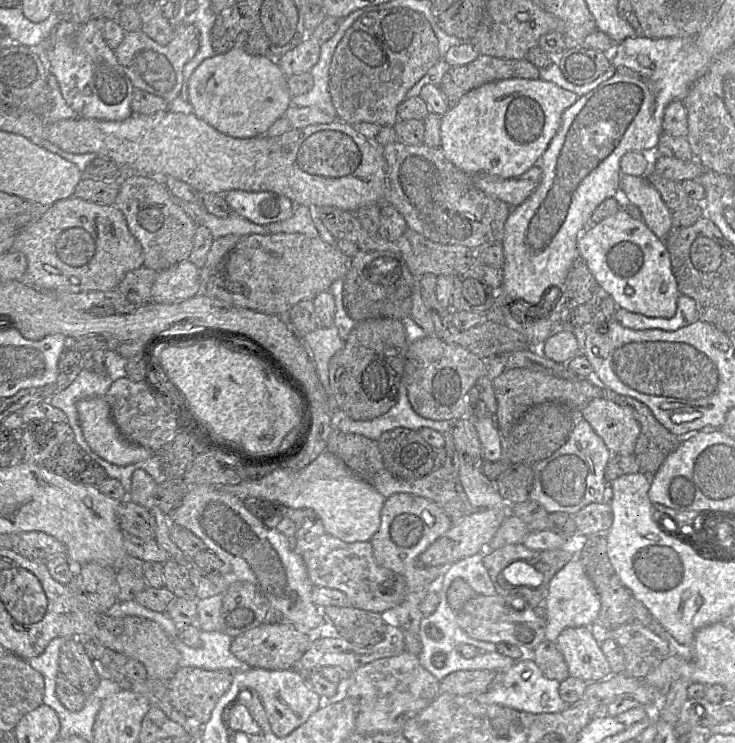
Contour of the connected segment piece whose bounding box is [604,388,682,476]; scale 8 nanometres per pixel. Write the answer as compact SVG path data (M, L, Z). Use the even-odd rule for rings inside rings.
M604 388L604 397L629 409L640 425L634 456L640 471L653 476L680 445L682 438L672 434L653 416L651 410L643 403L628 396L620 395Z

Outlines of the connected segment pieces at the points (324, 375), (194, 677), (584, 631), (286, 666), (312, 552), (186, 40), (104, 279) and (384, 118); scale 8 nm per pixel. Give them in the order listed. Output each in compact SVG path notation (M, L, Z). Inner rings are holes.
M344 278L332 283L329 291L335 300L335 318L332 327L319 327L300 337L310 353L316 373L325 391L331 394L329 361L341 350L356 322L349 317L343 305Z
M196 667L178 668L168 681L168 693L174 708L195 726L204 726L211 718L219 699L227 693L236 671L204 670Z
M590 627L564 629L556 640L569 670L569 676L587 683L609 678L613 673Z
M263 624L233 639L231 652L246 667L266 670L289 670L297 666L311 644L311 636L291 624Z
M325 533L316 538L294 539L293 547L302 558L312 585L340 590L351 602L350 607L389 617L390 611L406 598L405 578L376 563L371 541L347 543Z
M182 24L173 28L173 39L167 45L158 44L139 30L125 33L124 39L114 52L136 90L147 91L163 98L173 106L177 106L183 84L184 66L195 56L199 45L198 29L190 24Z
M77 197L57 201L46 208L44 215L38 221L24 229L16 237L12 250L23 253L27 258L27 270L23 281L48 293L85 293L117 289L118 284L128 272L138 269L144 264L143 248L138 240L130 233L124 214L115 205L99 205Z
M395 7L366 12L346 31L334 51L329 70L329 92L337 120L350 125L373 123L394 127L398 107L407 92L440 60L437 37L429 21L409 8Z

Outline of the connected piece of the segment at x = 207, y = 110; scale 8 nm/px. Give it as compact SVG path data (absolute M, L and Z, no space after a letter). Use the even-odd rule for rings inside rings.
M241 32L234 47L225 54L204 60L192 73L188 82L189 109L198 118L219 132L234 138L263 136L270 126L292 105L292 95L287 85L287 77L280 69L277 60L261 56L251 56L244 46L248 34Z

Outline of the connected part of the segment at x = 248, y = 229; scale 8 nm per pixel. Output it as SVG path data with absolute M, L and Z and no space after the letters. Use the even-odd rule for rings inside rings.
M231 211L225 218L219 218L207 213L200 225L207 227L211 231L214 240L231 234L239 237L253 234L271 234L266 226L255 224L234 211Z

